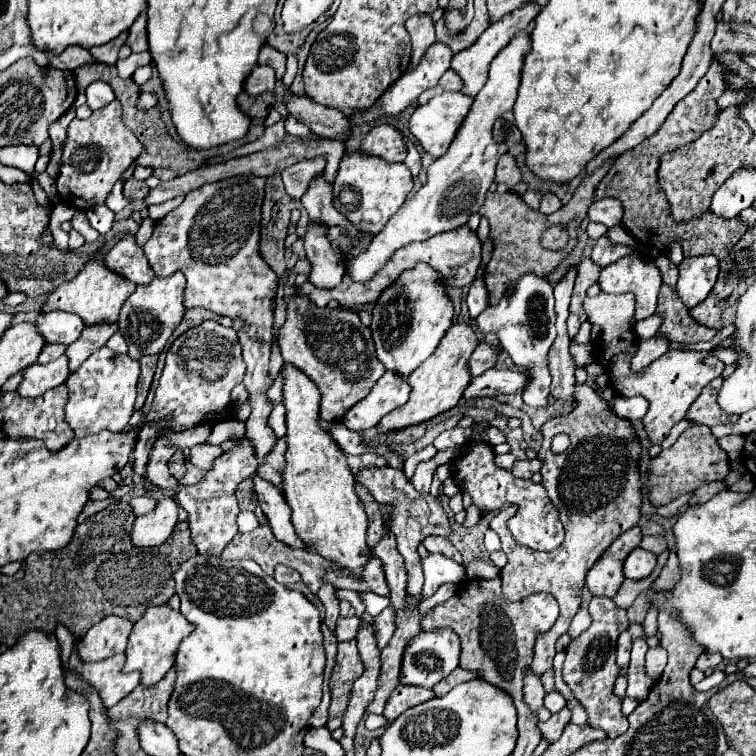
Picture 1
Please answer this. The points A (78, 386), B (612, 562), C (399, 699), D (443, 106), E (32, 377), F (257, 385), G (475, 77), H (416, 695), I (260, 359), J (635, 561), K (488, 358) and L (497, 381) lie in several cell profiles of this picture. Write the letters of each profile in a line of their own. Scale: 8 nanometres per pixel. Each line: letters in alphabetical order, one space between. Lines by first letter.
A
B
C H
D
E
F I
G
J
K
L

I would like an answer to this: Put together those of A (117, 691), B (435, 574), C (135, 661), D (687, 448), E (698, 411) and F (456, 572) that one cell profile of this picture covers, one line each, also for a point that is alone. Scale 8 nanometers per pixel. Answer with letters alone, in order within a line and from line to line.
A
B F
C
D
E

